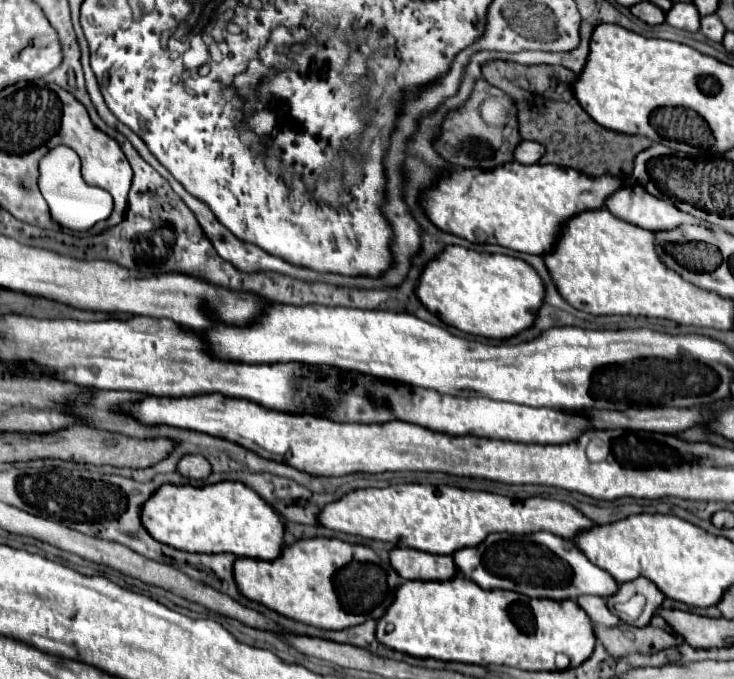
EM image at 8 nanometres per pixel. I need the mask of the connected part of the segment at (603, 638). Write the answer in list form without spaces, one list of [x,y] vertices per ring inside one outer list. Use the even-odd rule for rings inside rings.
[[[655,615],[651,623],[643,629],[631,625],[617,625],[617,627],[603,627],[595,625],[595,637],[603,643],[611,657],[625,657],[629,653],[643,653],[651,655],[667,647],[679,645],[683,639],[671,631],[671,627]]]

